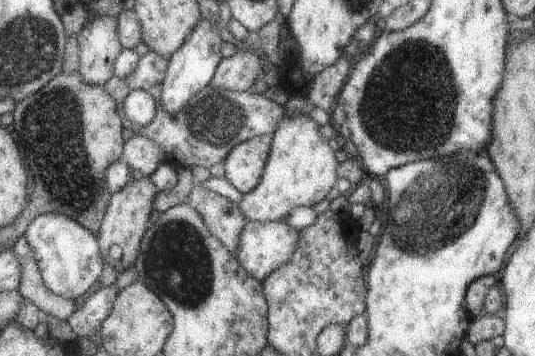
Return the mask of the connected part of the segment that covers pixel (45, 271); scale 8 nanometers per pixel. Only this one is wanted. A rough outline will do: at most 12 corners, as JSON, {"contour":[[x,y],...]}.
{"contour":[[38,214],[25,236],[43,283],[75,300],[101,279],[99,237]]}

